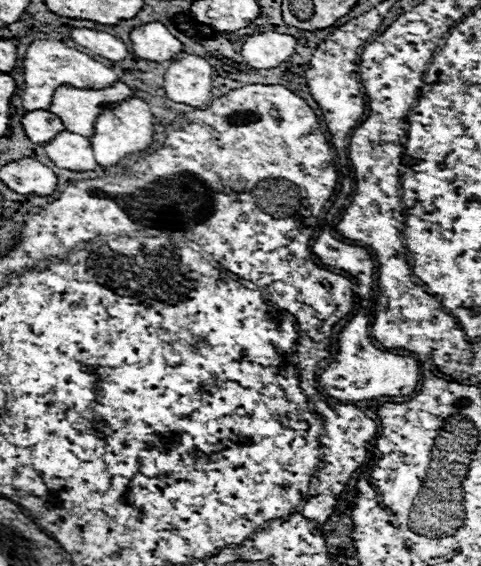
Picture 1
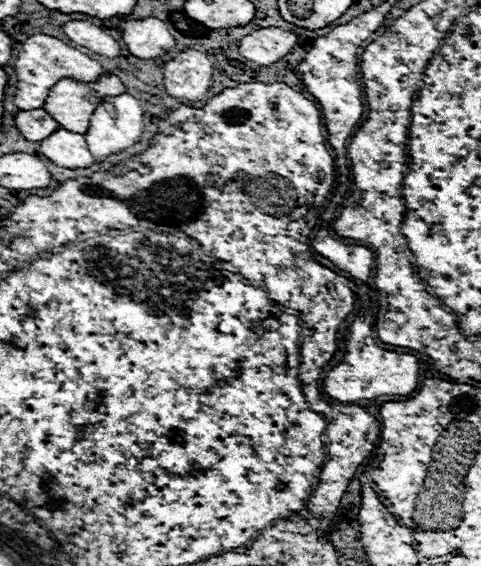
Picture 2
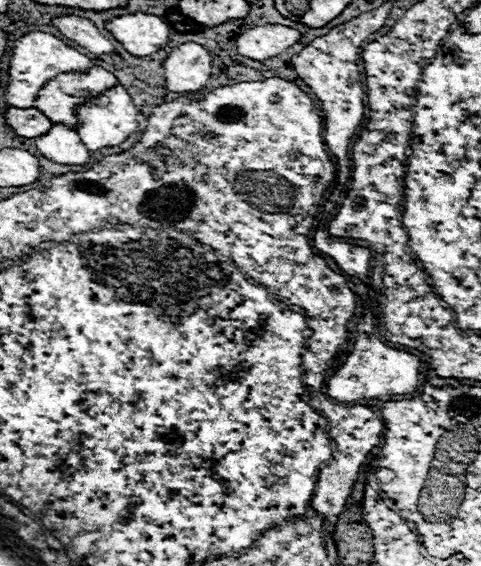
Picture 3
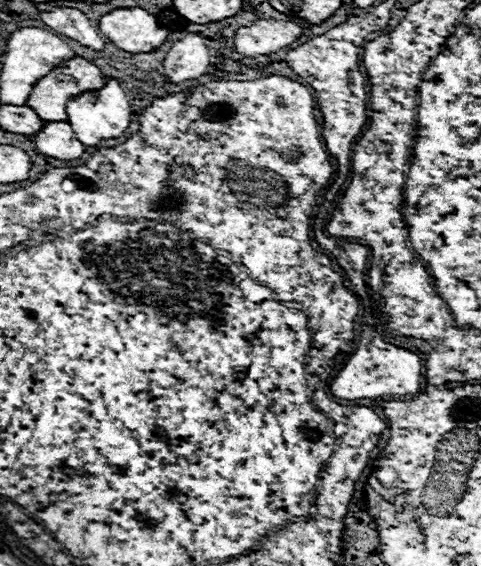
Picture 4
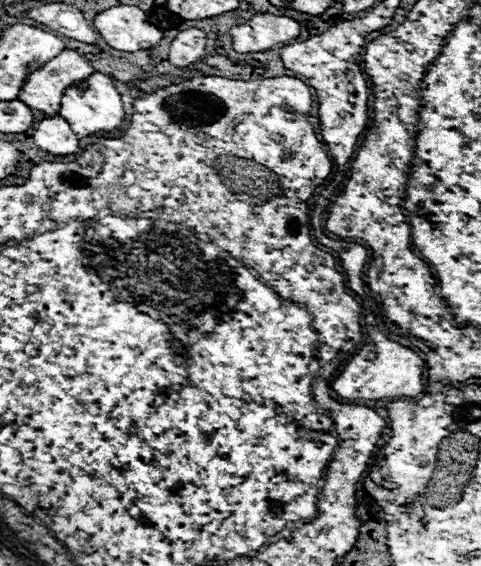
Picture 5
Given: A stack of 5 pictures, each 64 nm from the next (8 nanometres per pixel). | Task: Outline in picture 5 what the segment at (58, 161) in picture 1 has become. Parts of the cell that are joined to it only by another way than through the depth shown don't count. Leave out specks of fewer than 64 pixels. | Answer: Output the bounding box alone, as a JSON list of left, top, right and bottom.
[34,116,80,156]

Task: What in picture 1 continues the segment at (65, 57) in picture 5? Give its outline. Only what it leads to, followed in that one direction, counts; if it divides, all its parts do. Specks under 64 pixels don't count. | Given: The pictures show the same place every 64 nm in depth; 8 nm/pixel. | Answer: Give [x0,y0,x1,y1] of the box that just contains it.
[52,82,134,138]

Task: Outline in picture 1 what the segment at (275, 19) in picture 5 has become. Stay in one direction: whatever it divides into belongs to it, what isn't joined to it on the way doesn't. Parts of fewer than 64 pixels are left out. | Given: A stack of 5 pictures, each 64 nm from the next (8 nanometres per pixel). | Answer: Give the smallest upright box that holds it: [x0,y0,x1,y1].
[242,32,296,70]

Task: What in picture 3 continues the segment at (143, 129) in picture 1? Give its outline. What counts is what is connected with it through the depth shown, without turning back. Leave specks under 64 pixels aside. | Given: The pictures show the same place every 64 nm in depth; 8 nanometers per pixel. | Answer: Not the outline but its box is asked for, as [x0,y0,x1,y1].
[76,84,138,152]

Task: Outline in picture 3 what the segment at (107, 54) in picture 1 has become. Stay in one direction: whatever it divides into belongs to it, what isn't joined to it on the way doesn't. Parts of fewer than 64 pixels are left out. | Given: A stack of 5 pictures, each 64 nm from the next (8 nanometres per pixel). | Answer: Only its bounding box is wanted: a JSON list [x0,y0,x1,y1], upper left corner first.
[52,16,114,54]

